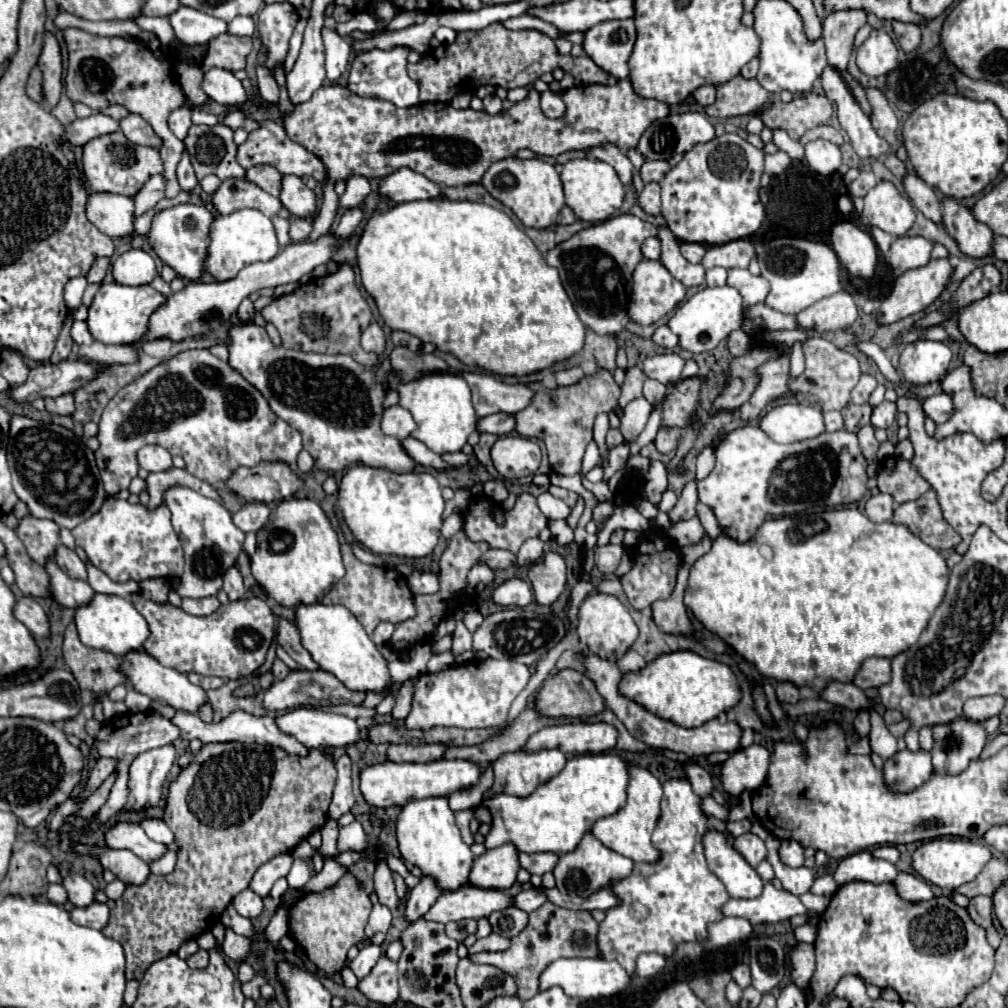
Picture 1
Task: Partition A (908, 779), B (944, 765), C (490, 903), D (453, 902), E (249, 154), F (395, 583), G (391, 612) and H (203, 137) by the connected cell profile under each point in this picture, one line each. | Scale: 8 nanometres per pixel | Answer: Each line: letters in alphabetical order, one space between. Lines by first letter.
A
B
C D
E
F G
H

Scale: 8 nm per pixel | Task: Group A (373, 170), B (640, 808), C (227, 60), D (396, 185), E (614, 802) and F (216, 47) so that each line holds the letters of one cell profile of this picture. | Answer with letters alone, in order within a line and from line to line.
A
B
C F
D
E

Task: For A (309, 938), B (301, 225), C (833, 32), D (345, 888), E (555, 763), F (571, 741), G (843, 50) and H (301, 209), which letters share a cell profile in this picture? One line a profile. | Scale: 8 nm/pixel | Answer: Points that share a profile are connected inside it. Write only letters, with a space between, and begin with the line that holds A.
A D
B
C G
E
F
H

